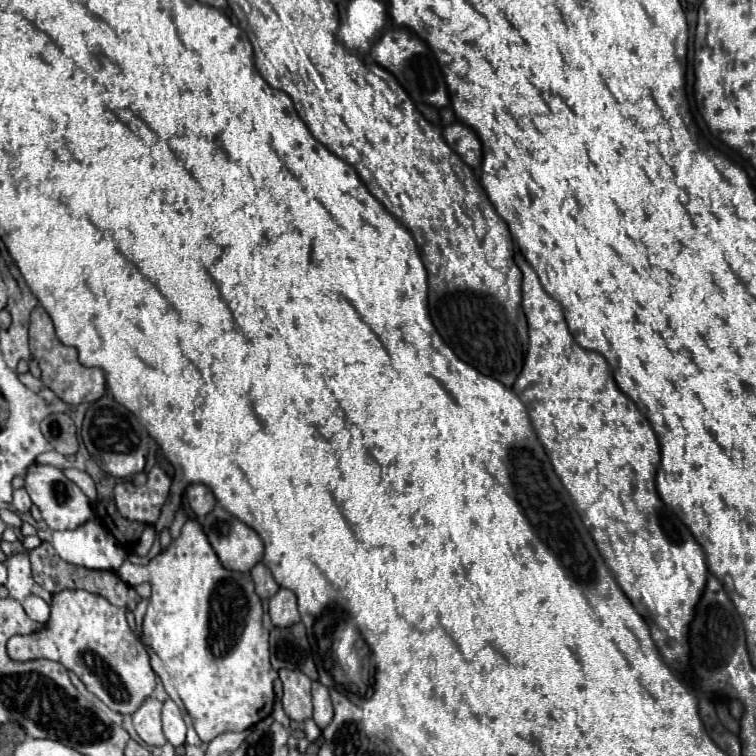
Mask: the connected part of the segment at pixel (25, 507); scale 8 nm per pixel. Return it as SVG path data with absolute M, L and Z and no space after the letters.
M19 488L13 492L13 506L19 514L29 514L31 512L31 498L25 492L25 488Z

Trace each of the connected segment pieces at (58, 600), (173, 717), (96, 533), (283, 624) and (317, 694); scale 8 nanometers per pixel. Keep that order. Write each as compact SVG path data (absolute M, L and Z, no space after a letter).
M85 590L53 594L47 626L33 636L13 636L7 642L7 652L13 660L49 658L61 662L79 676L89 692L119 714L133 714L155 690L155 672L143 644L127 626L125 610Z
M171 698L163 702L161 718L163 718L163 734L165 734L165 738L173 746L181 746L185 742L187 728L185 728L185 722L183 722L183 716L181 716L177 704Z
M95 518L75 530L53 532L51 544L61 560L91 570L117 572L125 560L125 550Z
M279 588L275 596L269 598L269 616L271 622L279 628L287 628L299 622L299 612L297 612L297 598L291 590Z
M313 682L313 720L321 730L333 720L331 698L321 682Z

